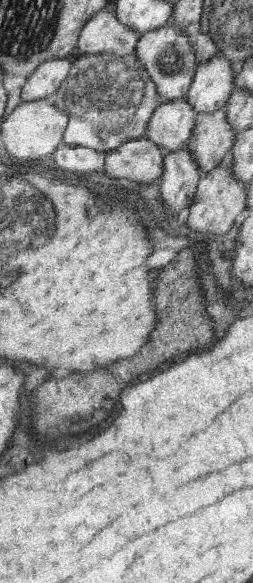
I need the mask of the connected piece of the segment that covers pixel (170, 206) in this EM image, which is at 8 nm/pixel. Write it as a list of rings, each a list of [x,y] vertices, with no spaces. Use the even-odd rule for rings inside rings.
[[[186,147],[166,152],[165,171],[159,190],[165,210],[177,215],[181,209],[193,203],[202,178],[197,155],[193,157],[191,149]]]

